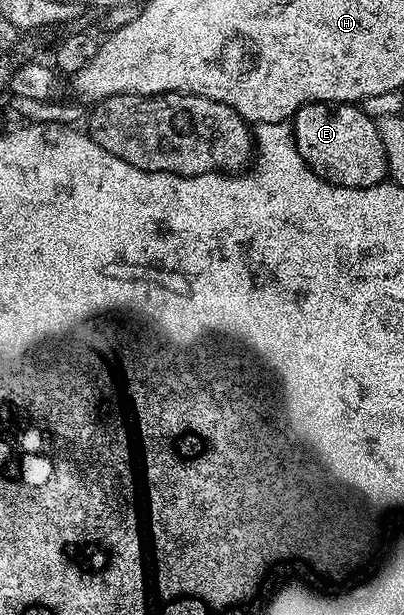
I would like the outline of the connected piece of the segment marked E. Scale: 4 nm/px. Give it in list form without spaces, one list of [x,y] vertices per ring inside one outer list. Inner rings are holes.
[[[309,103],[294,115],[292,126],[294,140],[300,157],[321,179],[327,179],[338,187],[377,187],[387,178],[386,154],[380,141],[377,122],[362,112],[361,106],[353,103]]]

